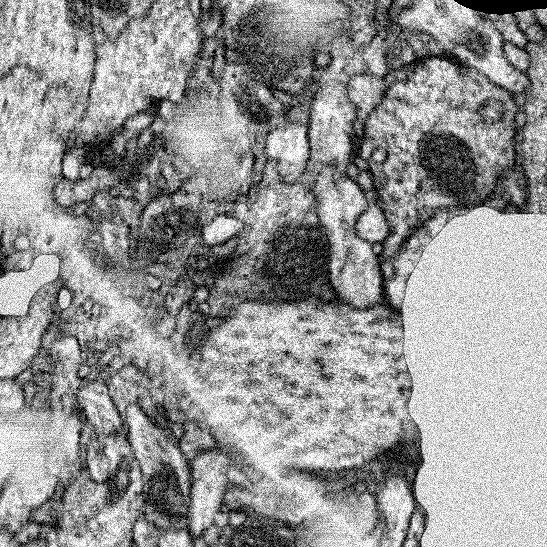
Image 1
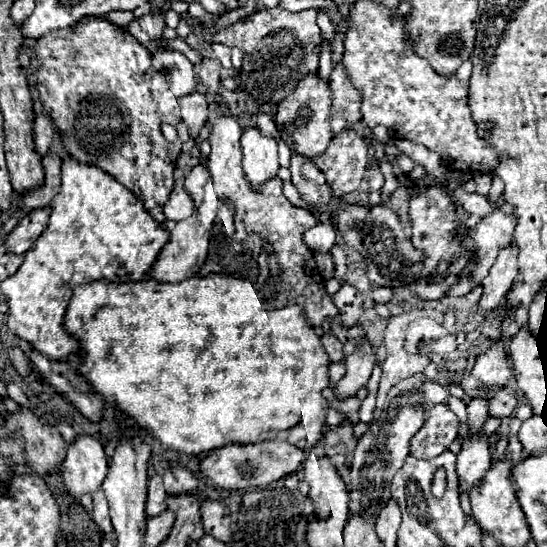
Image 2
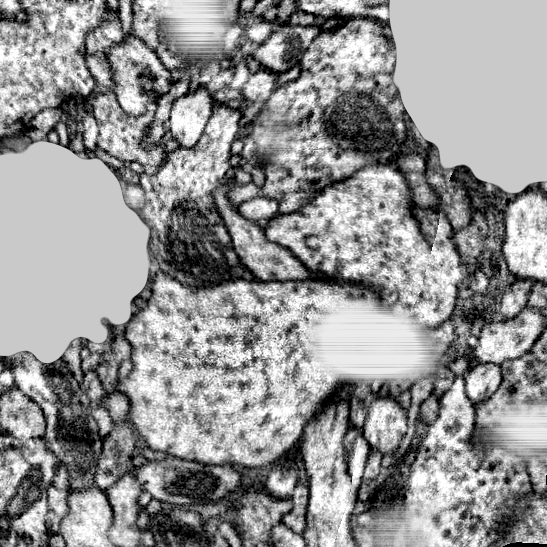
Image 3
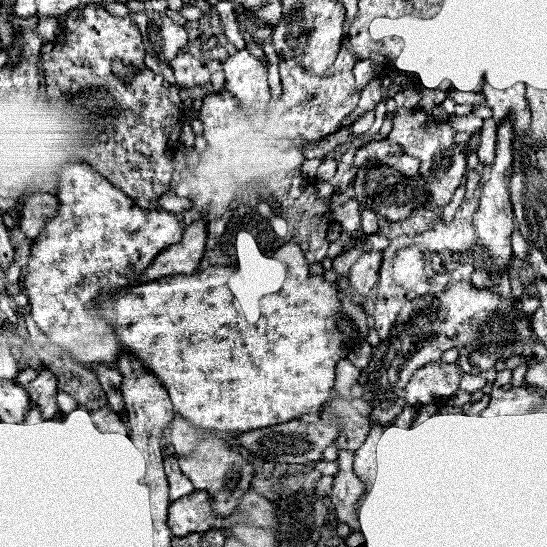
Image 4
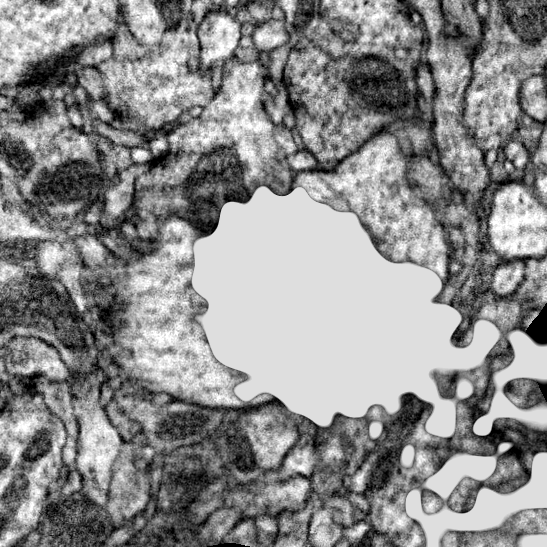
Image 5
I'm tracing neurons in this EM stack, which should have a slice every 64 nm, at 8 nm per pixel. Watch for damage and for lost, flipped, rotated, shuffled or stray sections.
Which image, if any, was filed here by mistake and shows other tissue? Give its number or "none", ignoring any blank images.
none

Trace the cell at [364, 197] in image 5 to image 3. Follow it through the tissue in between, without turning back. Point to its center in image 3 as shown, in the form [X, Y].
[360, 235]

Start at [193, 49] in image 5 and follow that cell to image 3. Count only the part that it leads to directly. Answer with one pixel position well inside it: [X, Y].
[121, 135]

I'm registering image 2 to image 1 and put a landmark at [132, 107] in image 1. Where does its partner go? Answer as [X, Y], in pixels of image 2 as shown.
[418, 135]

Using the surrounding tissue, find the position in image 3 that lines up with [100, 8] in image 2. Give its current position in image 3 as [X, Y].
[353, 9]

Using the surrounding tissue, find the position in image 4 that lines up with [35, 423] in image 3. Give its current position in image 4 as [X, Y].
[417, 389]

